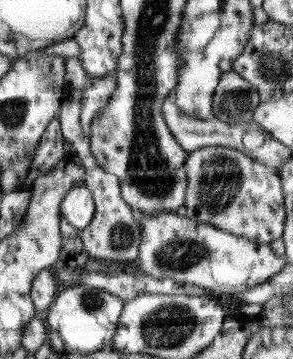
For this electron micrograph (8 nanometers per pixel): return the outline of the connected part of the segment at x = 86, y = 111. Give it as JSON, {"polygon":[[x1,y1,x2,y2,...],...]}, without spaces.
{"polygon":[[115,74,90,80,89,85,83,90,83,99,81,99,80,128,82,134,91,138,91,124,95,122,101,109,107,105,115,89,117,89]]}

